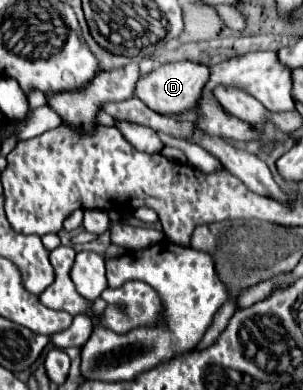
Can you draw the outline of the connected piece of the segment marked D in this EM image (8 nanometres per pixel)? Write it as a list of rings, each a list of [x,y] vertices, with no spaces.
[[[177,62],[165,64],[153,70],[147,76],[141,76],[135,86],[135,96],[153,112],[159,114],[183,114],[197,104],[201,88],[207,82],[207,66],[193,64],[193,62]]]

